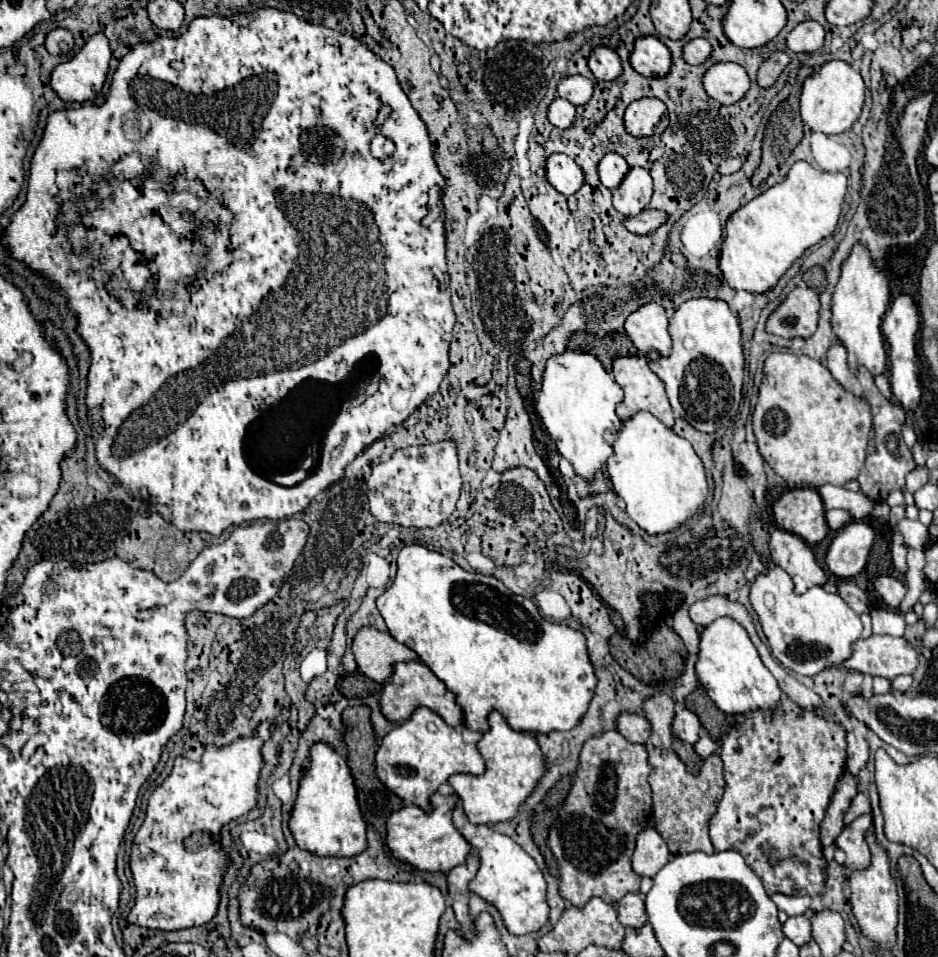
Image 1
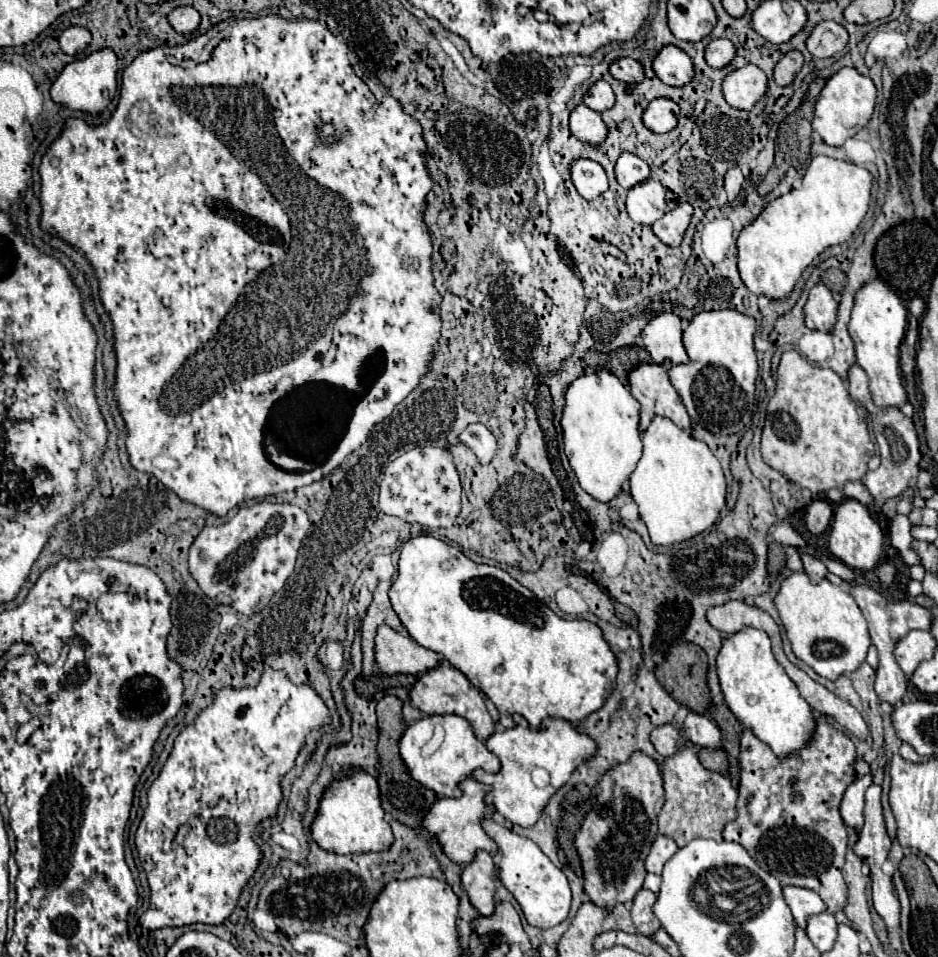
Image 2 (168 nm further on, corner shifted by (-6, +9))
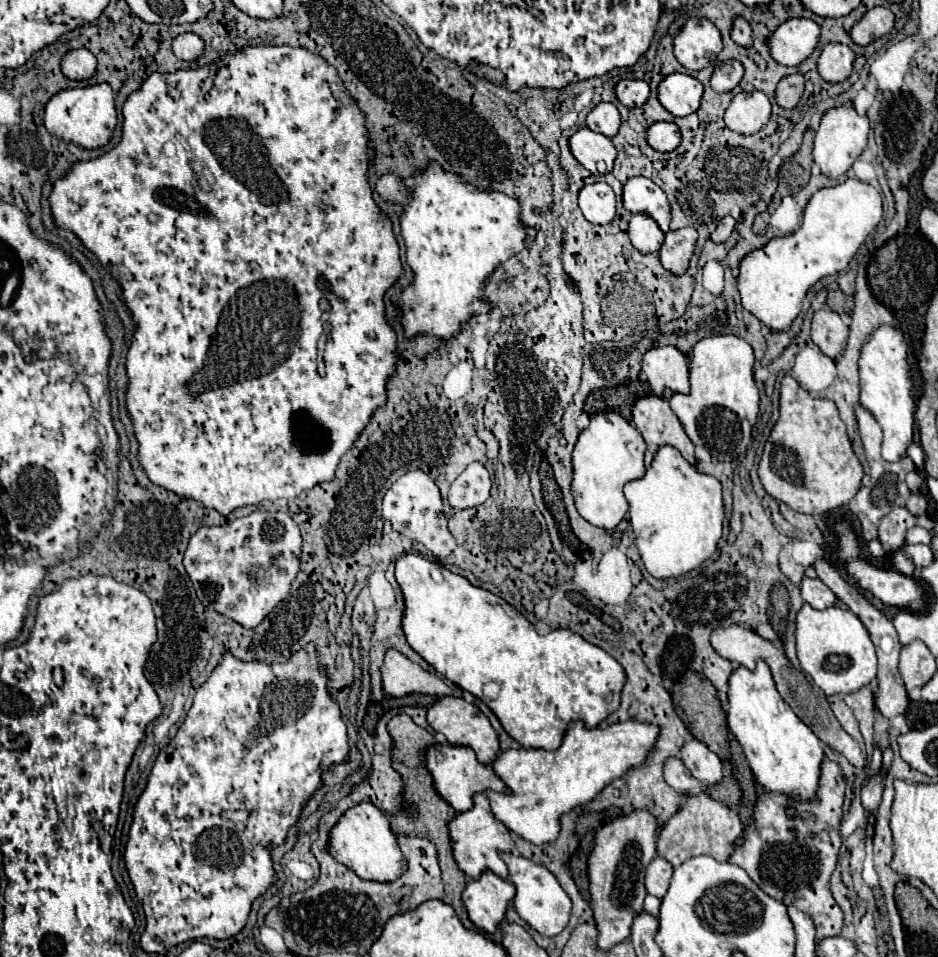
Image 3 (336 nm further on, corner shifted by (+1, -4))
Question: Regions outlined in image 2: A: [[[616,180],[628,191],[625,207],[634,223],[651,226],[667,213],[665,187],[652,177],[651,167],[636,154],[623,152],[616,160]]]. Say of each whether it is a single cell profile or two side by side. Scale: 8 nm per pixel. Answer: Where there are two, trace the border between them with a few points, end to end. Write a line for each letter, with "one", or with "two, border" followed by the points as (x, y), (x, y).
A: two, border (651, 177), (639, 183), (627, 190)

